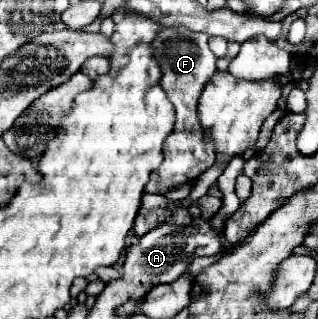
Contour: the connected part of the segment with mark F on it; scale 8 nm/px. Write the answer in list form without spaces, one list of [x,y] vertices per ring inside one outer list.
[[[163,27],[159,35],[155,35],[155,39],[151,41],[151,47],[155,47],[155,59],[159,59],[159,67],[163,71],[159,83],[175,107],[177,121],[173,133],[163,143],[165,159],[161,167],[151,175],[145,187],[145,191],[149,193],[167,193],[175,189],[173,185],[183,185],[197,179],[215,163],[215,147],[207,143],[207,137],[203,135],[203,127],[199,127],[199,117],[197,117],[197,99],[207,81],[217,71],[215,65],[217,57],[209,49],[207,41],[209,35],[189,33],[189,37],[183,37],[179,29],[169,29],[169,27]]]

